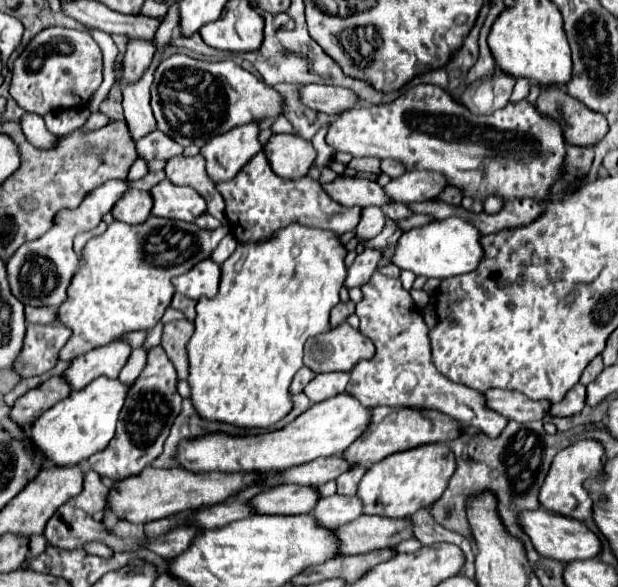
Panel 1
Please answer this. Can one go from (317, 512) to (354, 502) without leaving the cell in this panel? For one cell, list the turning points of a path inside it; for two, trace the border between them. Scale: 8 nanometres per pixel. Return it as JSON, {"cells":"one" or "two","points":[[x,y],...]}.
{"cells":"one","points":[[339,515]]}

